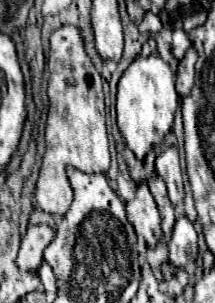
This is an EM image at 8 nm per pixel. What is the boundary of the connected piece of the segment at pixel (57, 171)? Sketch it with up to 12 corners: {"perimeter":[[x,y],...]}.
{"perimeter":[[80,31],[50,37],[34,205],[64,215],[66,167],[110,167],[102,77]]}

